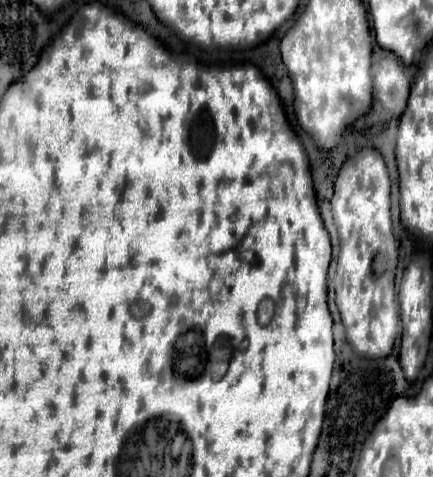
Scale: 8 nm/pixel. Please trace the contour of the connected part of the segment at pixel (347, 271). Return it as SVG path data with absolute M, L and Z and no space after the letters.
M359 150L355 158L349 158L341 166L331 208L341 242L335 302L347 330L347 340L359 354L383 358L391 352L397 338L399 306L395 300L397 242L391 232L391 182L379 150Z

